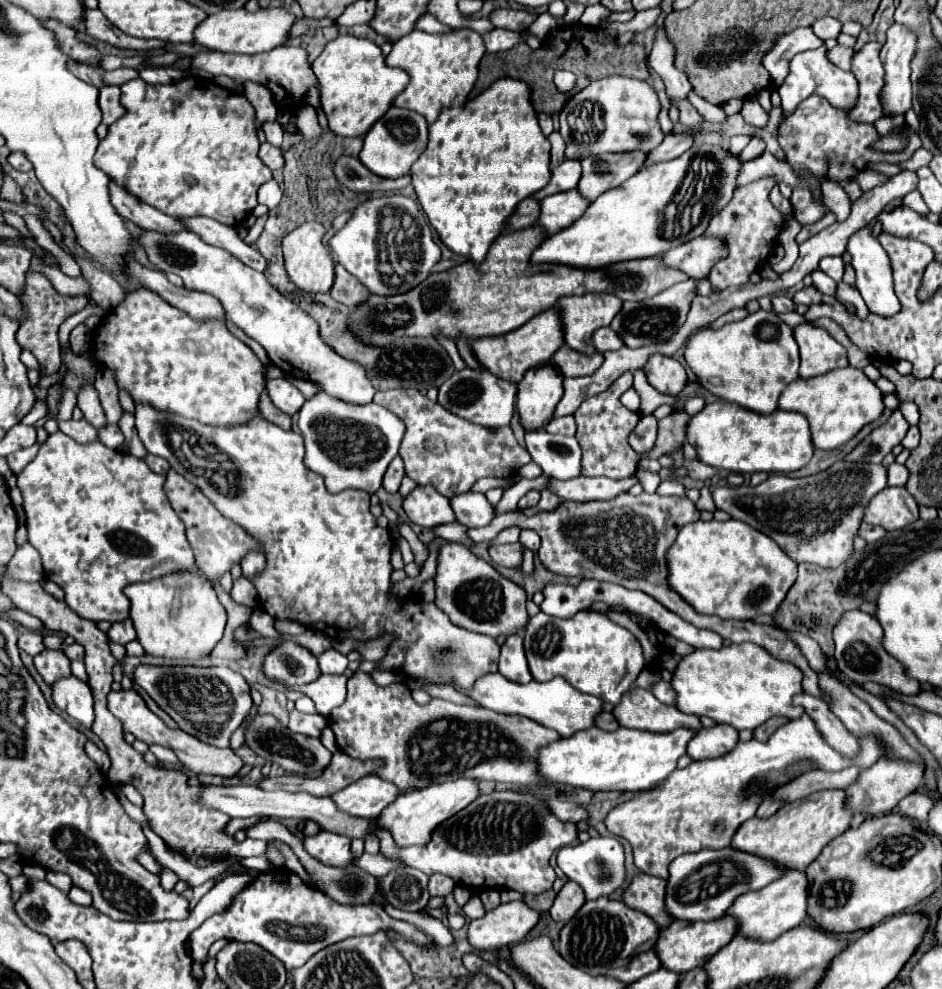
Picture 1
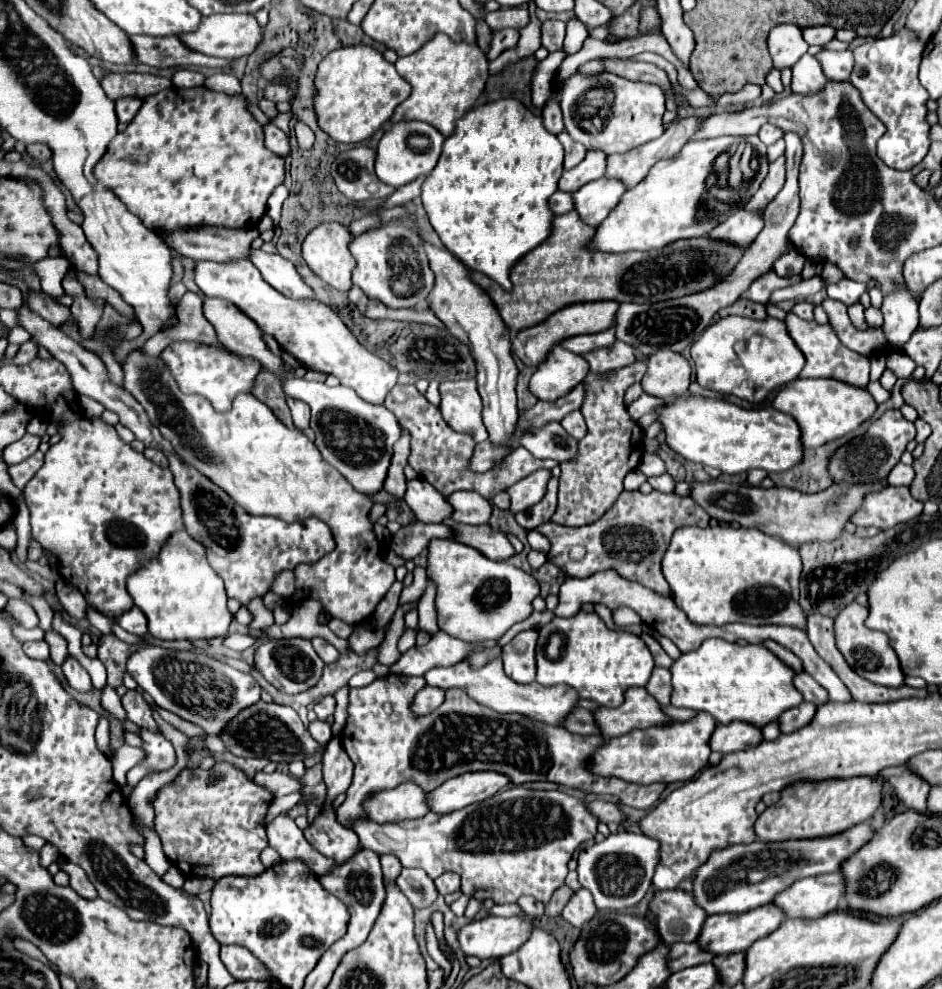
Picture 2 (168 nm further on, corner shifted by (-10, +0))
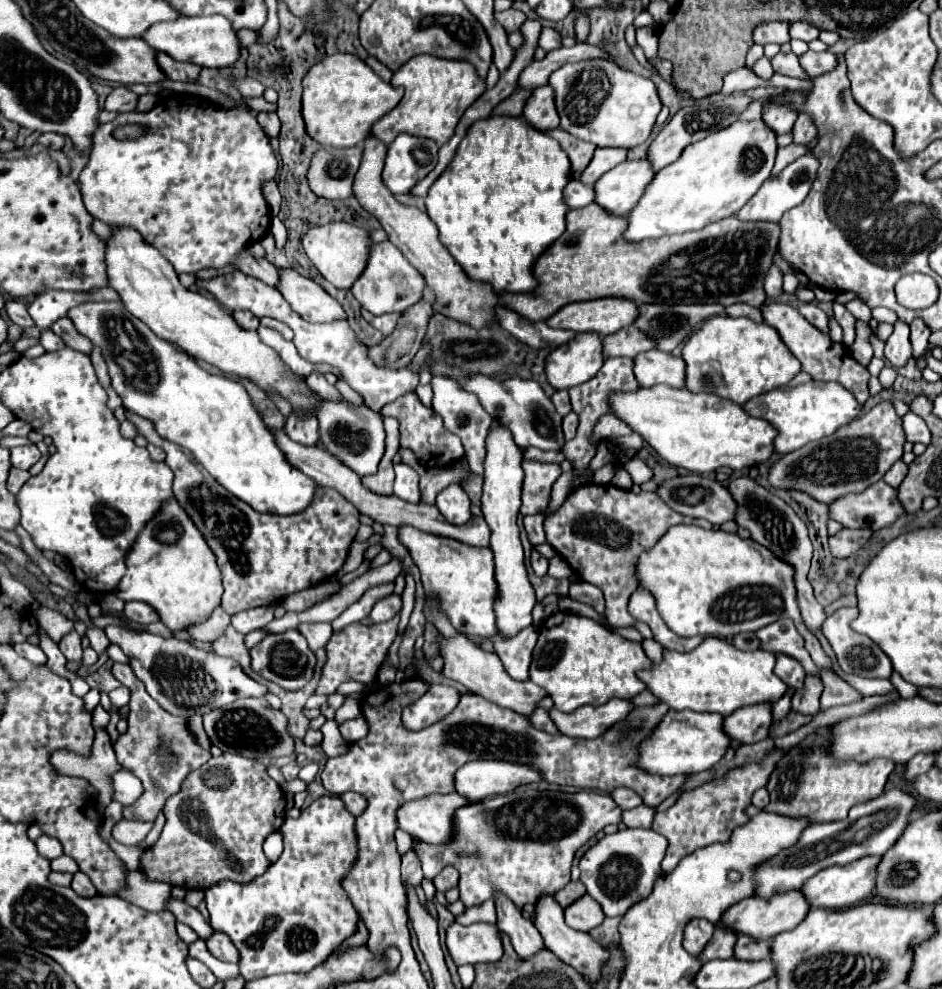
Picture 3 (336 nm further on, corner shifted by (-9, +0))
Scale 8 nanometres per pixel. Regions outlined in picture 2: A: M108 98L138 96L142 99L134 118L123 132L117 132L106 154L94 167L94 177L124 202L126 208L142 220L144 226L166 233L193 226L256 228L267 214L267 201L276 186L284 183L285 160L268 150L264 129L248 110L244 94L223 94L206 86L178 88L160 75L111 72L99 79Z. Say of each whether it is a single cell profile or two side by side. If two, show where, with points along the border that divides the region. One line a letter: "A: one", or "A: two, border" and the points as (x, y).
A: two, border (172, 85), (166, 86), (155, 93), (147, 94), (142, 99)

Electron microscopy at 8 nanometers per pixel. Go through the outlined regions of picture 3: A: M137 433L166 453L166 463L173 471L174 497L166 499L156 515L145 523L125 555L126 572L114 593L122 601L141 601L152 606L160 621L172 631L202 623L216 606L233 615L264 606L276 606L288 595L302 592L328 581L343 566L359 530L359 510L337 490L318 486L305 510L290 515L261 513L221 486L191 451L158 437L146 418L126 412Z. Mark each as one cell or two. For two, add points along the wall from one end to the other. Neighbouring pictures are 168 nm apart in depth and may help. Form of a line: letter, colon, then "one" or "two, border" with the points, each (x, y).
A: two, border (174, 496), (215, 555), (221, 575), (220, 604)

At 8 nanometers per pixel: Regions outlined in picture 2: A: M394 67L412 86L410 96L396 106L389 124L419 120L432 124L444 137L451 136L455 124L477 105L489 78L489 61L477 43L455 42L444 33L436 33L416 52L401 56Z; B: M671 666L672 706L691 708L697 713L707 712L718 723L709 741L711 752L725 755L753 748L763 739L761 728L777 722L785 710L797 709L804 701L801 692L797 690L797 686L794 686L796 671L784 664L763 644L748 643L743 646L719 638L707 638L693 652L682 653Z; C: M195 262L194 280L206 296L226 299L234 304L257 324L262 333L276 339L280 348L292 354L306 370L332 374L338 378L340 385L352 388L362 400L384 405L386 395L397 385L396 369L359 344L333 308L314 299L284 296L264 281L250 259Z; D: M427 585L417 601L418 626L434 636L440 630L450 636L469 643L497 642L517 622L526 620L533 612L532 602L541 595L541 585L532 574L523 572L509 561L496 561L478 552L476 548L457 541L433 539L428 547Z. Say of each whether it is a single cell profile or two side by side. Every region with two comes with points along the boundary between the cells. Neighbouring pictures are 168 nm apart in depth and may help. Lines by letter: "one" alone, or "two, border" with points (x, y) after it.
A: one
B: two, border (718, 724), (741, 720), (760, 729)
C: one
D: two, border (427, 577), (436, 586), (434, 605), (437, 613), (437, 625), (440, 629)

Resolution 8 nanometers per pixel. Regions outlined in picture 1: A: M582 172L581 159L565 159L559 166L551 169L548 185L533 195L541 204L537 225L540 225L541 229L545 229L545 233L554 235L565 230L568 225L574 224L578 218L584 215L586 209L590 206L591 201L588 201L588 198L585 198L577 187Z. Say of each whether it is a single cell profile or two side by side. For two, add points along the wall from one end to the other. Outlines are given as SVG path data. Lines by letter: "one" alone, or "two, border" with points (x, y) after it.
A: two, border (576, 187), (552, 193), (540, 201)

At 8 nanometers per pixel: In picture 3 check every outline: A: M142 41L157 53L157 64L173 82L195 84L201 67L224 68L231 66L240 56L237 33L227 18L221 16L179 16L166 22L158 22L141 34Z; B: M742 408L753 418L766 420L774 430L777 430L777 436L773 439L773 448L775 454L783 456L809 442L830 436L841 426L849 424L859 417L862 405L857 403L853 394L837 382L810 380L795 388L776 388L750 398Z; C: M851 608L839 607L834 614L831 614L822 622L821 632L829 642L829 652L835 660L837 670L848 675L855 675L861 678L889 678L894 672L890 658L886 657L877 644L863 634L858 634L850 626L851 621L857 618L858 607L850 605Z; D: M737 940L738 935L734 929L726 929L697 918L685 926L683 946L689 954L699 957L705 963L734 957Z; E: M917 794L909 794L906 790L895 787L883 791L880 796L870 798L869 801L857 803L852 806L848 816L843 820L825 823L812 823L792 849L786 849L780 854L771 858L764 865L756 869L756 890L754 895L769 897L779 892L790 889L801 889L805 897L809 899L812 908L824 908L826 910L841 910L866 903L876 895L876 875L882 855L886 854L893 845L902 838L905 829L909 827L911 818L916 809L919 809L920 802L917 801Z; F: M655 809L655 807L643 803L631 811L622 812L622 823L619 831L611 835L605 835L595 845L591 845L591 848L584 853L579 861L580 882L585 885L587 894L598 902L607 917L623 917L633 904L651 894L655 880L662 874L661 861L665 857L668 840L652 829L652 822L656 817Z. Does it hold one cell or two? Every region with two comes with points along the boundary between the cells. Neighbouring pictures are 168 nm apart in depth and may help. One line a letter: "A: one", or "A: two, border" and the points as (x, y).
A: two, border (158, 53), (163, 52), (174, 60), (190, 61), (200, 67)
B: one
C: one
D: two, border (716, 925), (704, 950), (697, 956)
E: two, border (881, 855), (870, 854), (858, 857), (849, 863), (828, 865), (817, 871), (801, 888)
F: two, border (621, 826), (636, 827), (651, 827)

